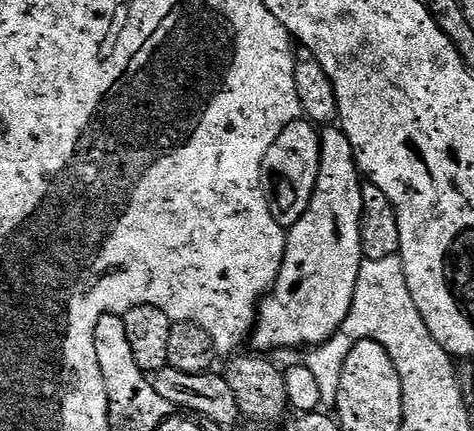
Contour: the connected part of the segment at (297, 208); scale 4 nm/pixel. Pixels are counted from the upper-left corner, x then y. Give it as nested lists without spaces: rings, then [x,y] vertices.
[[[306,118],[289,122],[281,134],[269,146],[269,154],[265,154],[265,162],[261,162],[261,182],[263,193],[269,202],[269,210],[273,218],[284,230],[289,230],[305,214],[315,189],[319,173],[319,137],[320,129]]]

